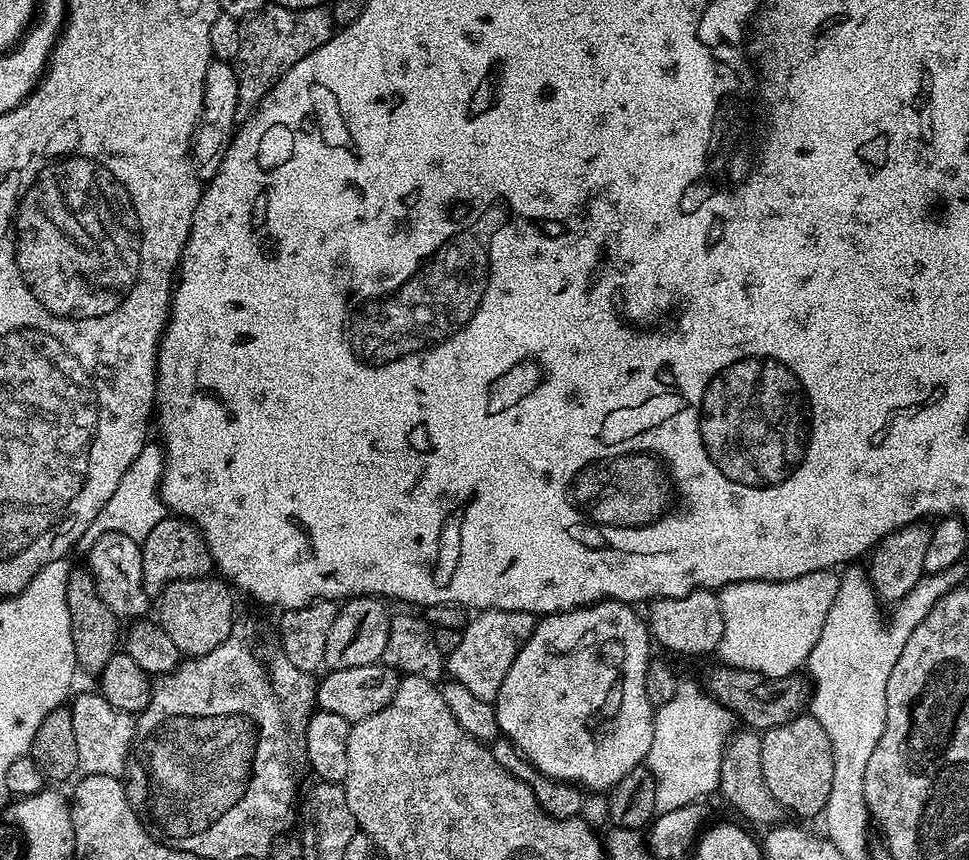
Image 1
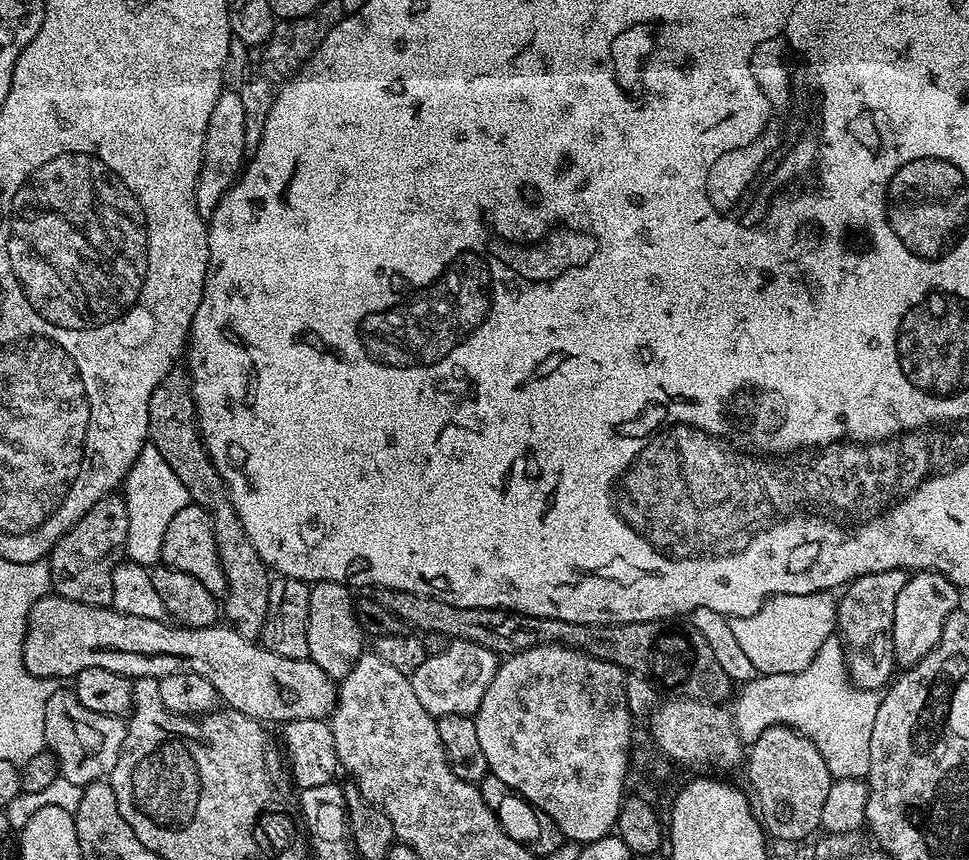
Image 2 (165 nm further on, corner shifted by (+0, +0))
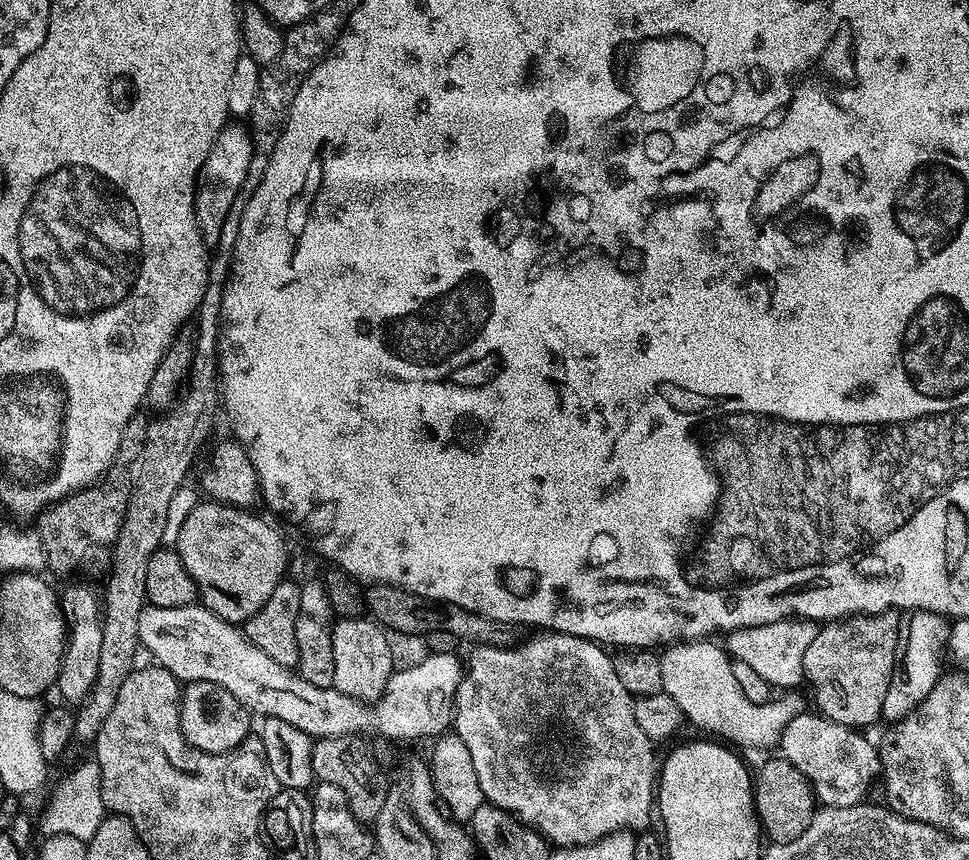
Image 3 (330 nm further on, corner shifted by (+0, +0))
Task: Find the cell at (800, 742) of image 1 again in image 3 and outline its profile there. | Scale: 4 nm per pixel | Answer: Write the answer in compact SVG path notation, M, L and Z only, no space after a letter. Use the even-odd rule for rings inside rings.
M777 758L768 760L754 776L754 795L756 797L756 818L760 821L763 835L773 844L794 842L810 826L812 815L818 807L818 801L812 792L810 782L798 766L789 760Z

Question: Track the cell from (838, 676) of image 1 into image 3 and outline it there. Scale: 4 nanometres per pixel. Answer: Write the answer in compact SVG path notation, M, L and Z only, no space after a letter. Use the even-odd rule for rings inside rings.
M708 638L677 642L659 653L663 692L674 698L689 725L692 723L704 732L713 732L716 735L713 737L737 749L768 748L771 744L773 747L784 727L798 714L795 702L779 698L773 698L766 704L750 702L734 678L727 651L712 642Z

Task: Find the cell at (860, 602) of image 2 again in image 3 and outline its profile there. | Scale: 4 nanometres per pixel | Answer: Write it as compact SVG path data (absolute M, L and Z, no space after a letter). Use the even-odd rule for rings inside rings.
M895 608L885 612L874 612L858 616L845 616L842 620L828 622L817 631L814 642L810 642L804 659L804 679L807 687L812 687L812 696L816 699L819 715L847 728L867 729L867 724L881 719L882 701L890 686L892 671L896 665L896 647L901 613Z

